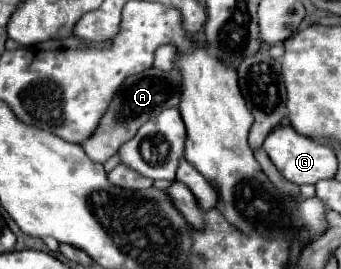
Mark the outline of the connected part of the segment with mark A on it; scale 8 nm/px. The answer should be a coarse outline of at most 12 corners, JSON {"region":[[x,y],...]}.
{"region":[[178,70],[128,76],[92,138],[104,164],[144,122],[178,106]]}

